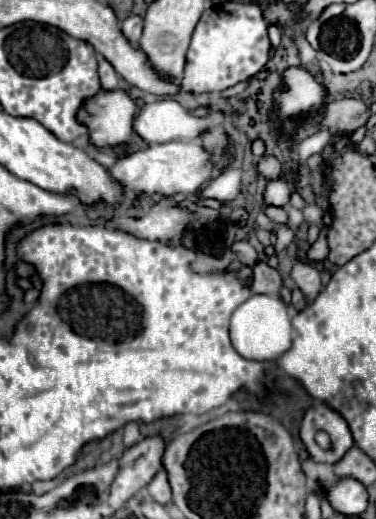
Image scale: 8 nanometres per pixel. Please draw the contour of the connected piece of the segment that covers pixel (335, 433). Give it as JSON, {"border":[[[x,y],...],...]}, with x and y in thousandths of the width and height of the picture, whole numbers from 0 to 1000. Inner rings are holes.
{"border":[[[838,773],[832,780],[848,780],[848,784],[822,784],[822,792],[811,796],[806,815],[801,815],[801,846],[832,888],[891,896],[939,861],[934,830],[923,823],[923,811],[891,788],[864,784],[870,776]],[[843,830],[875,834],[875,842],[886,850],[886,869],[848,865],[848,857],[838,854]]]}

